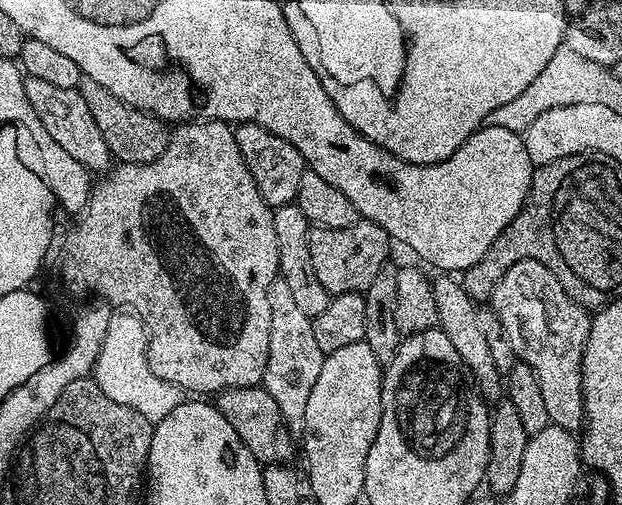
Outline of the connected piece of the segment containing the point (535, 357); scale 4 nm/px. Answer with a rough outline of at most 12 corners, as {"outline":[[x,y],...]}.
{"outline":[[513,263],[490,305],[548,422],[585,421],[591,326],[549,271]]}

